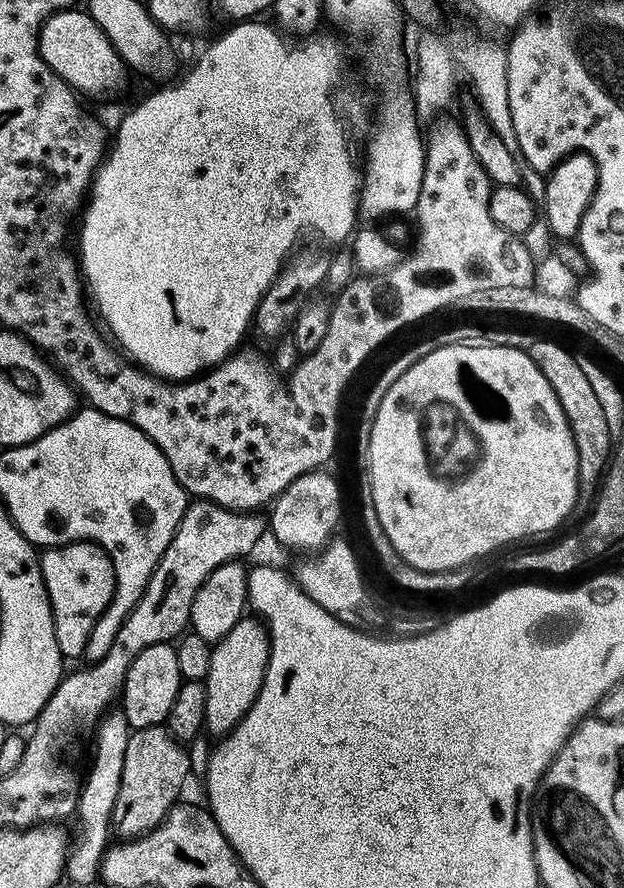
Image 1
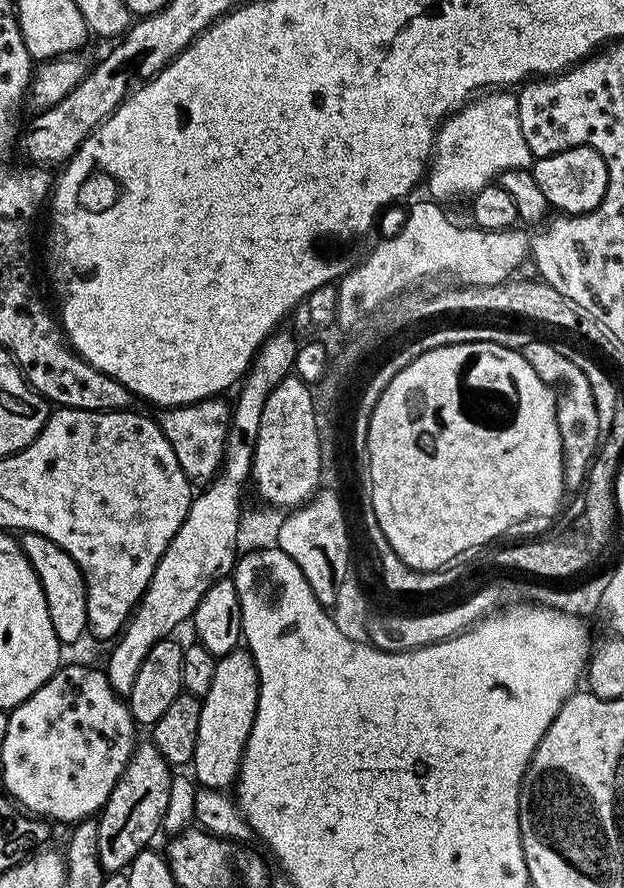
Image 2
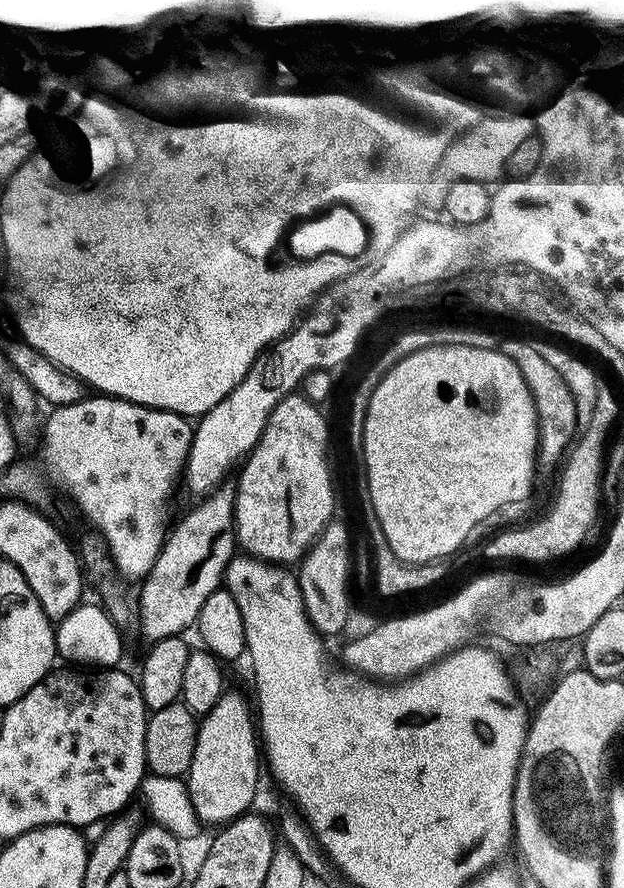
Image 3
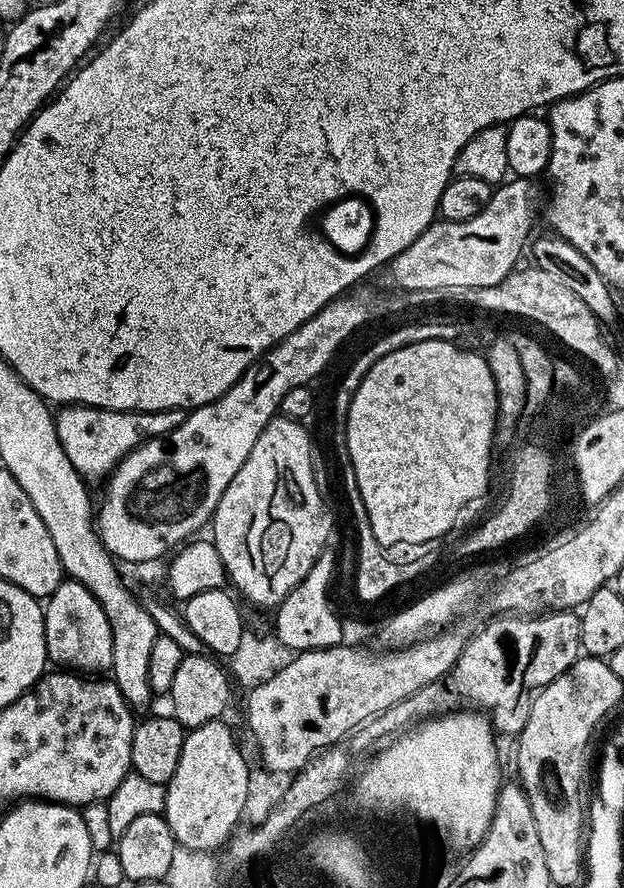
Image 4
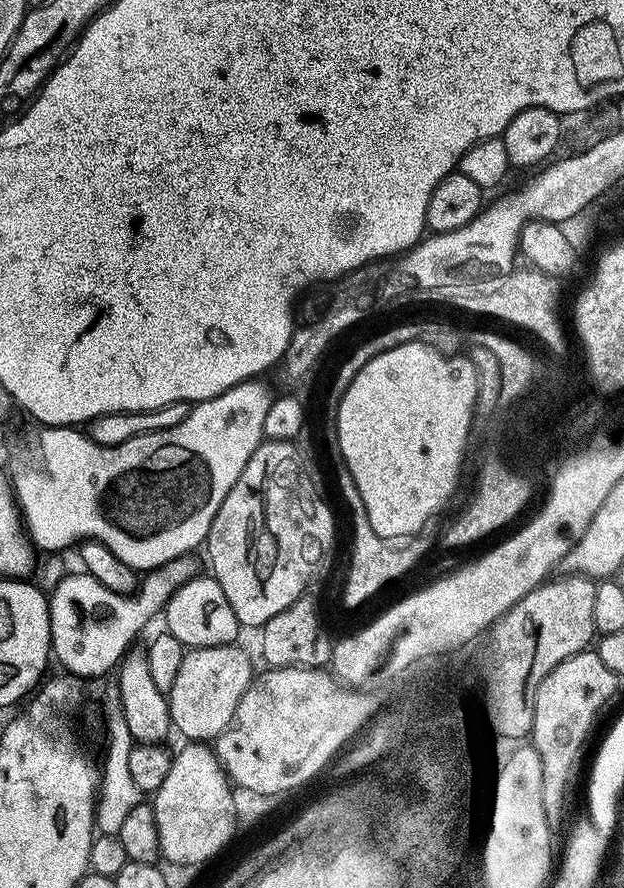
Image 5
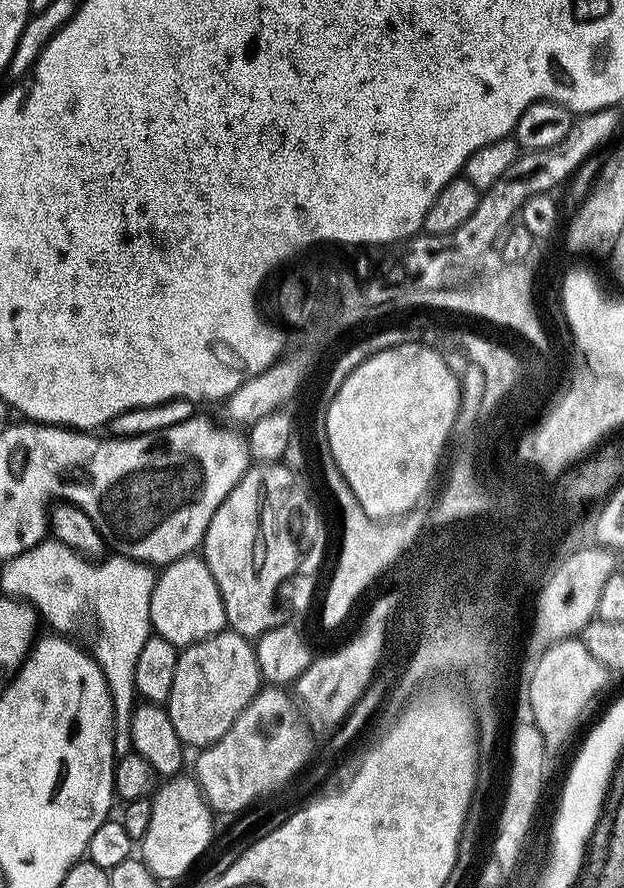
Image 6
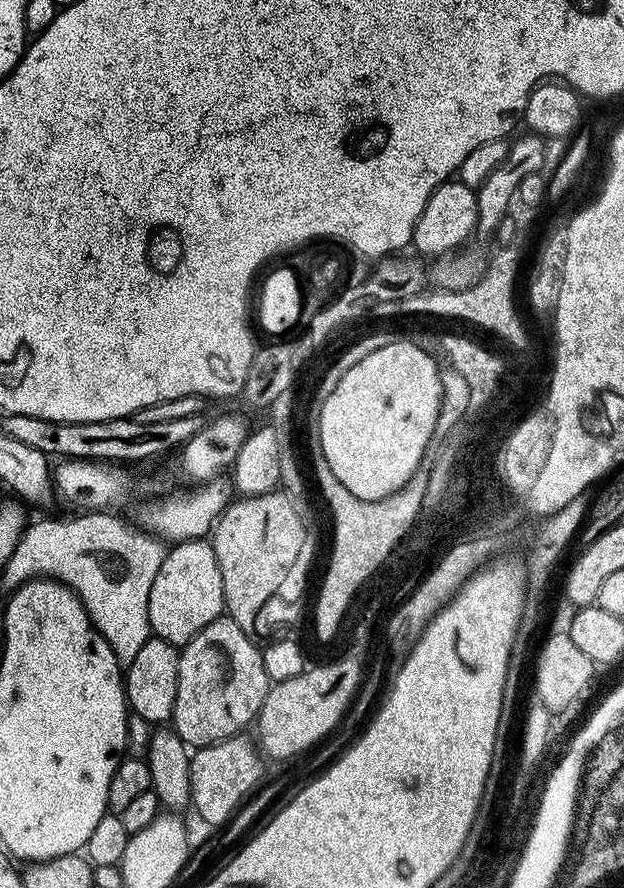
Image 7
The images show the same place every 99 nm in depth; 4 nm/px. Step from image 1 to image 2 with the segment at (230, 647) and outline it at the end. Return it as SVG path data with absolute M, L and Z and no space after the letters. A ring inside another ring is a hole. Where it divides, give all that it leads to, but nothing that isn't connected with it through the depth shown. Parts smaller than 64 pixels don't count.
M237 650L219 657L214 670L214 682L202 697L202 720L198 722L198 746L190 765L196 771L194 780L205 788L228 790L240 774L244 747L256 717L256 703L260 697L261 678L251 652Z

